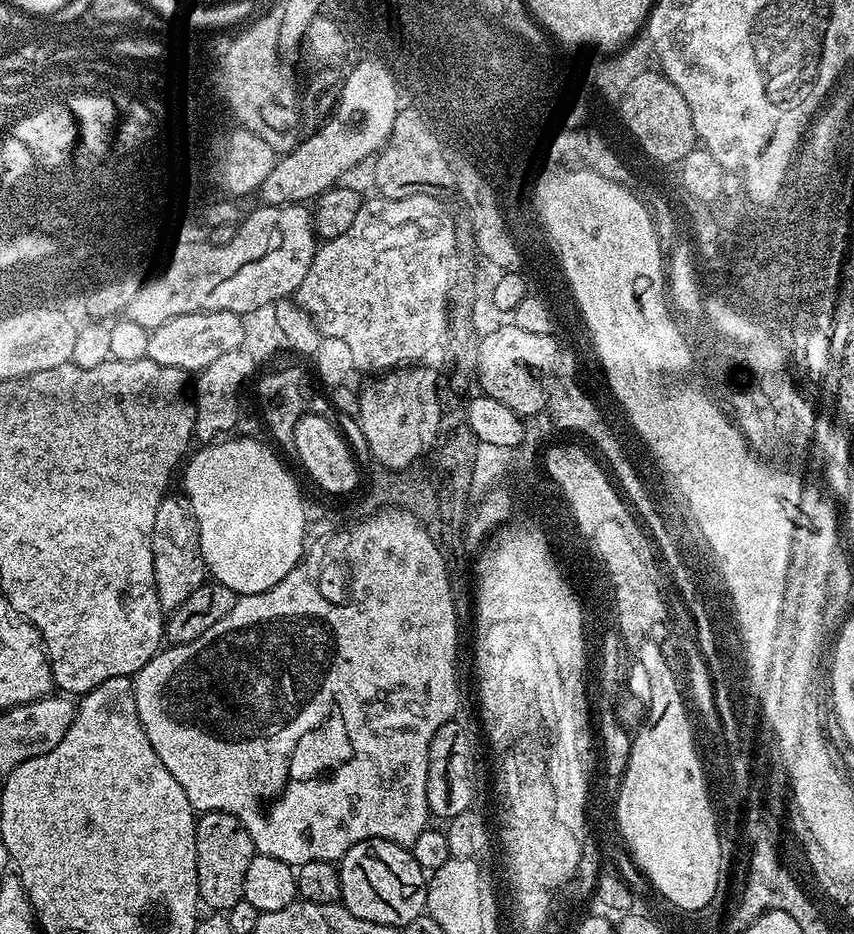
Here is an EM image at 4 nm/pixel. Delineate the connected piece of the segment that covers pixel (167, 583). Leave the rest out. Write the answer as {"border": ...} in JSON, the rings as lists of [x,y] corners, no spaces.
{"border":[[[182,494],[165,495],[155,514],[151,550],[154,553],[155,588],[161,608],[171,612],[182,604],[206,580],[204,560],[200,556],[200,535],[197,519]]]}

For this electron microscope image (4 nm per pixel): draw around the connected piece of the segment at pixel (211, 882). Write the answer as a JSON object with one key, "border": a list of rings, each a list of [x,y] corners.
{"border":[[[205,812],[196,822],[196,869],[198,870],[198,894],[201,905],[216,914],[226,914],[238,902],[244,898],[246,886],[246,870],[252,859],[257,856],[257,850],[246,826],[234,814],[225,812]]]}

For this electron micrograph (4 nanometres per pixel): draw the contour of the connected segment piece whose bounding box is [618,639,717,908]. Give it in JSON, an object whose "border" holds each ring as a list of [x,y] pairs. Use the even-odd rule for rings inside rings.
{"border":[[[655,639],[645,640],[638,661],[650,678],[650,700],[646,703],[646,715],[639,725],[641,728],[631,737],[628,767],[618,789],[620,823],[636,849],[635,862],[641,862],[648,869],[649,875],[656,880],[656,889],[663,889],[676,904],[696,908],[712,895],[716,881],[717,843],[713,819],[708,816],[708,800],[704,800],[700,764],[696,764],[696,756],[692,756],[692,740],[688,740],[688,724],[684,724],[684,716],[690,708],[677,673],[672,672]]]}

